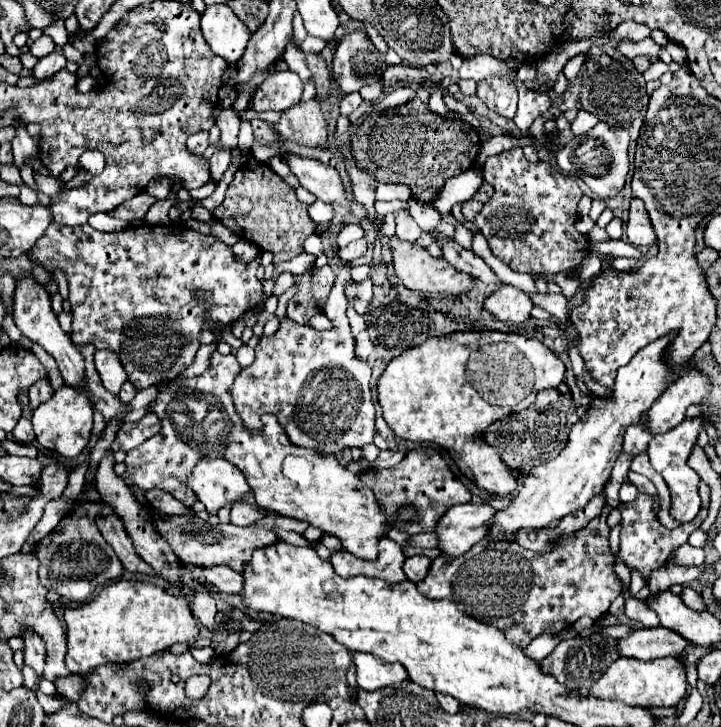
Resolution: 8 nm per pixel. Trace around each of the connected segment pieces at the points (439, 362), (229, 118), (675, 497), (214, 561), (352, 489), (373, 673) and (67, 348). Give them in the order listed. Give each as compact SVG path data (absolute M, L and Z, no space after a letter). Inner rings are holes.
M464 331L464 333L452 333L450 337L432 337L432 339L424 341L422 345L412 347L412 349L404 351L400 357L392 359L386 367L386 371L382 373L382 377L378 379L378 401L382 405L384 419L394 435L408 439L408 441L418 441L418 443L432 441L451 454L454 452L453 460L459 471L466 477L467 471L472 471L474 478L468 479L479 488L488 493L494 493L494 495L508 495L516 489L516 477L512 475L512 469L500 459L496 449L484 441L484 435L482 435L494 421L502 419L506 411L488 403L488 399L484 399L484 395L480 395L480 391L476 391L476 387L472 387L472 383L468 383L468 359L472 359L470 357L472 351L476 351L476 347L484 347L484 343L496 343L496 339L516 339L516 343L520 343L520 351L524 351L524 355L528 355L528 363L532 363L534 381L522 381L524 397L526 397L526 383L528 383L528 407L530 407L530 385L532 385L532 401L534 401L536 399L534 387L536 387L536 391L542 391L542 389L556 389L562 383L564 371L566 371L564 363L538 339L520 335L520 333Z
M222 109L218 113L218 119L216 119L220 131L222 131L222 137L220 137L220 143L218 147L208 147L208 151L204 153L204 157L208 159L216 149L220 149L222 145L224 147L236 147L238 143L238 125L240 125L240 119L238 115L232 111L232 109Z
M686 417L678 427L674 427L672 431L664 433L664 435L656 435L650 443L648 443L648 457L652 467L664 477L664 481L670 487L672 493L672 517L678 519L680 523L688 523L696 517L696 513L700 511L700 495L698 495L698 483L700 477L694 469L688 467L688 457L698 441L698 433L704 431L704 417Z
M180 515L172 519L156 519L156 527L160 529L160 535L170 543L172 551L178 555L182 563L198 565L198 567L214 567L214 565L228 565L234 571L244 571L244 563L252 559L252 551L260 547L268 547L278 541L276 533L272 529L258 529L258 527L236 527L232 523L228 525L210 525L204 519L196 515Z
M216 351L210 361L212 365L202 377L180 379L160 387L160 395L150 411L162 419L162 431L126 455L126 475L136 487L144 491L168 491L188 507L196 501L196 495L186 487L186 479L196 461L202 457L222 457L246 475L258 505L306 521L322 529L324 535L338 537L344 551L366 561L378 557L378 541L386 537L394 521L408 523L416 519L416 507L412 505L400 507L396 517L386 517L372 491L358 475L346 471L346 467L332 455L324 457L314 449L292 445L276 417L264 415L262 431L246 431L228 393L234 377L240 373L236 357L220 355ZM178 413L190 413L194 423L182 425Z
M354 653L354 665L358 669L358 687L364 691L376 691L408 679L408 673L400 663L384 663L368 653Z
M20 277L16 279L16 295L14 295L14 323L18 325L18 329L32 341L40 343L58 363L60 373L64 377L64 383L70 387L76 387L78 391L82 391L82 395L86 395L90 399L90 393L86 389L86 375L84 375L84 357L82 353L72 345L70 337L62 331L62 327L58 325L58 317L54 315L52 307L50 307L50 295L48 291L44 291L40 287L40 283L36 283L32 277Z

